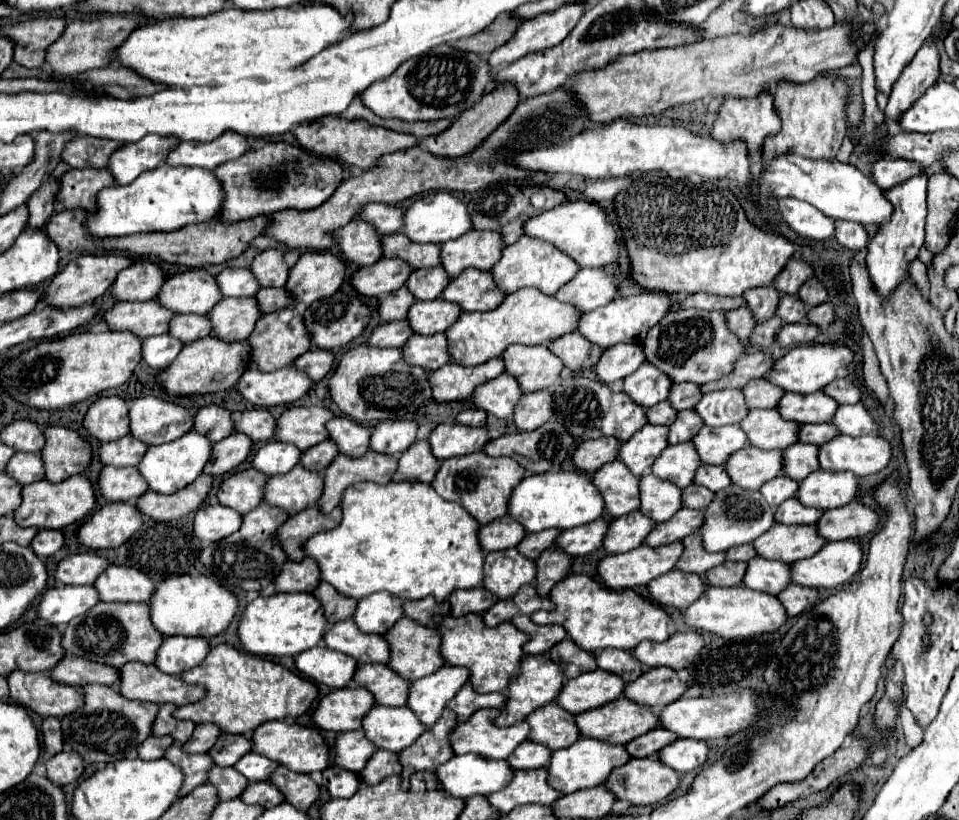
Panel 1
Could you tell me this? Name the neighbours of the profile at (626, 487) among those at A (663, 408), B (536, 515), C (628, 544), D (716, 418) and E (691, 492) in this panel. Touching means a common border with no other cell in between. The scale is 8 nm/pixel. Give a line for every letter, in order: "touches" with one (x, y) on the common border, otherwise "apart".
A: apart
B: touches (599, 490)
C: touches (627, 513)
D: apart
E: apart

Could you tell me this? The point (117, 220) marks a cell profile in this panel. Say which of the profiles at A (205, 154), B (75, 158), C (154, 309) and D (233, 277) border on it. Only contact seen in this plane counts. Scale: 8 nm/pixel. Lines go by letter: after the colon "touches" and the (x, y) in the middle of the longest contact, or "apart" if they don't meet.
A: touches (189, 166)
B: apart
C: apart
D: apart

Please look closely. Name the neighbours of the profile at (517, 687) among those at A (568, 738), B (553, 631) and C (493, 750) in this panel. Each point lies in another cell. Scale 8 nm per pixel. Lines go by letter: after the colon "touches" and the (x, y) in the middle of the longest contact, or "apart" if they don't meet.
A: touches (540, 707)
B: touches (537, 653)
C: touches (506, 726)

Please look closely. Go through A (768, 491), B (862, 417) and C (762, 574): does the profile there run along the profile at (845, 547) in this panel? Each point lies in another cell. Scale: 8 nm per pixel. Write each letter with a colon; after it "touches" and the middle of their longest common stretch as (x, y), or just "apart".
A: apart
B: apart
C: touches (790, 573)

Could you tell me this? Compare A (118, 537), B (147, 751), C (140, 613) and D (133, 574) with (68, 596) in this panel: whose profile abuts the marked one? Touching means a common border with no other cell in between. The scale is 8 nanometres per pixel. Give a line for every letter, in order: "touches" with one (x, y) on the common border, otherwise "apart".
A: apart
B: apart
C: touches (82, 614)
D: touches (97, 592)

